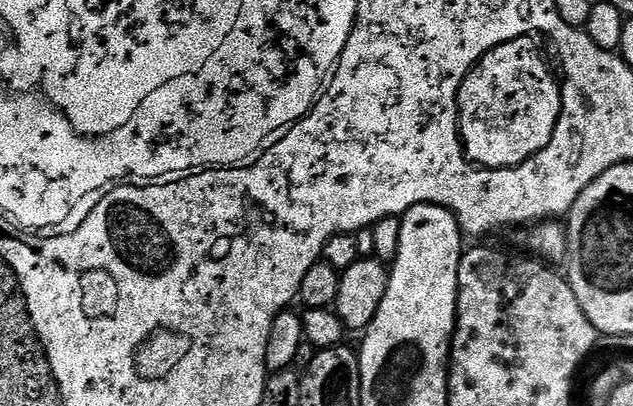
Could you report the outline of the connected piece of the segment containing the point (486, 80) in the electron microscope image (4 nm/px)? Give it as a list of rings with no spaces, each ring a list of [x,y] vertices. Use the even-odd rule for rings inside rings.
[[[527,35],[503,42],[492,48],[485,58],[485,64],[481,64],[481,74],[475,84],[475,88],[481,92],[474,96],[472,93],[472,103],[468,105],[467,115],[459,128],[461,141],[465,143],[468,154],[479,154],[491,160],[527,162],[538,148],[546,148],[555,134],[555,126],[561,117],[563,88],[559,80],[557,85],[540,46],[533,40],[536,39],[532,35]]]

